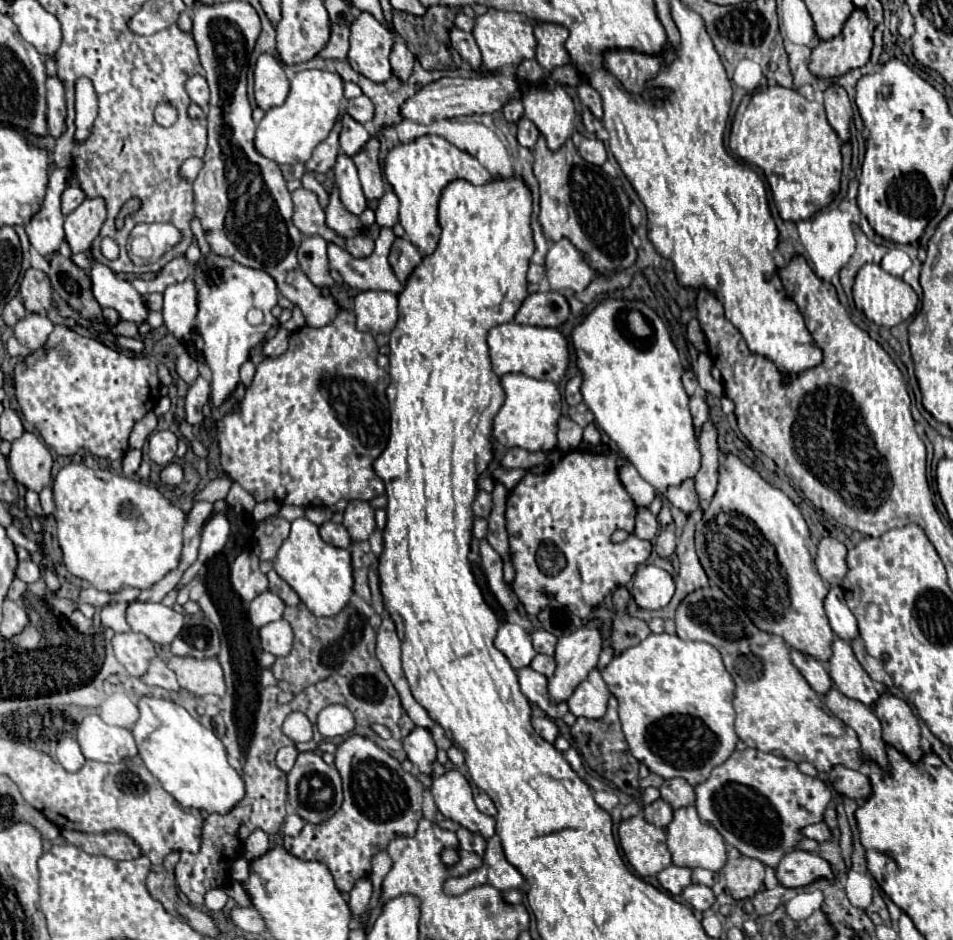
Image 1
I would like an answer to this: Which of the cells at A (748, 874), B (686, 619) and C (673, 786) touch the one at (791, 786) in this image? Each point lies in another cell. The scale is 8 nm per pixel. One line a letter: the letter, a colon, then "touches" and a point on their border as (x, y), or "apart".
A: touches (747, 855)
B: touches (772, 753)
C: touches (695, 795)

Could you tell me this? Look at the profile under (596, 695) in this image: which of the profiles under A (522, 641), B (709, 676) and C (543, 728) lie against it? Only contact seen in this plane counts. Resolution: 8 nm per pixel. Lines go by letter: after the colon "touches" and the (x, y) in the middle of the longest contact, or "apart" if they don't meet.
A: apart
B: touches (604, 681)
C: apart

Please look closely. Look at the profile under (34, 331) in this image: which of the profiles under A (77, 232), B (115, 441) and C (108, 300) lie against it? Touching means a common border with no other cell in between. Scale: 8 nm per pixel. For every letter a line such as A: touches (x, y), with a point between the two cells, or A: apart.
A: apart
B: touches (46, 342)
C: apart

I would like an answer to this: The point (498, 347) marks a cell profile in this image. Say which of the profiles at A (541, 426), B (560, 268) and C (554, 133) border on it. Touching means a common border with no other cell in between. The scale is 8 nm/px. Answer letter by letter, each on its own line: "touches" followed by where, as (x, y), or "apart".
A: touches (530, 377)
B: apart
C: apart

